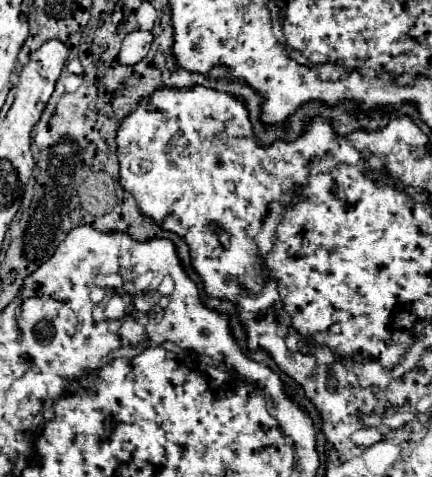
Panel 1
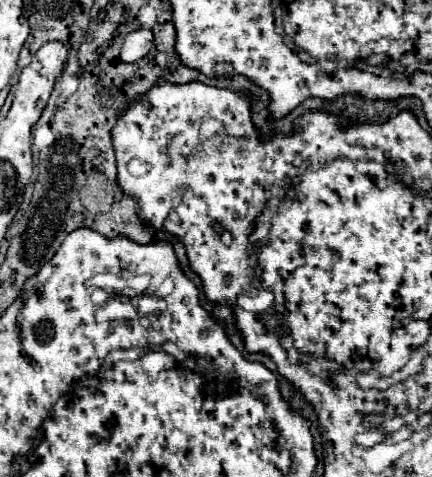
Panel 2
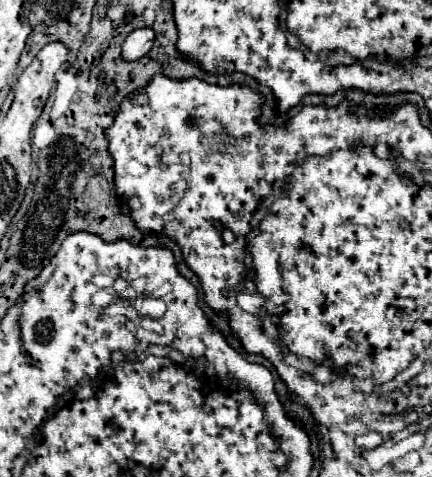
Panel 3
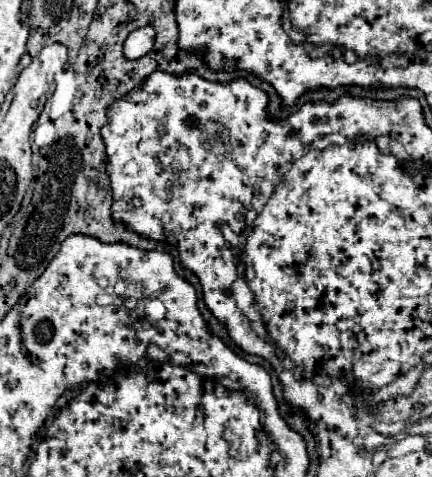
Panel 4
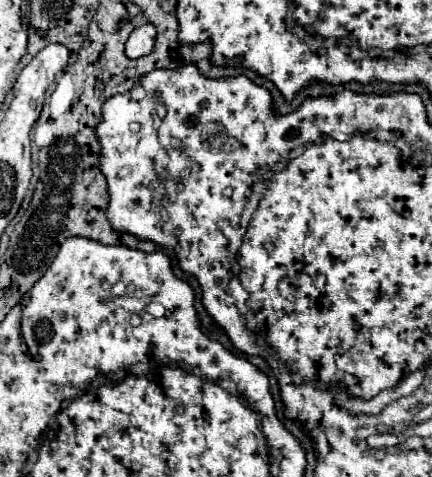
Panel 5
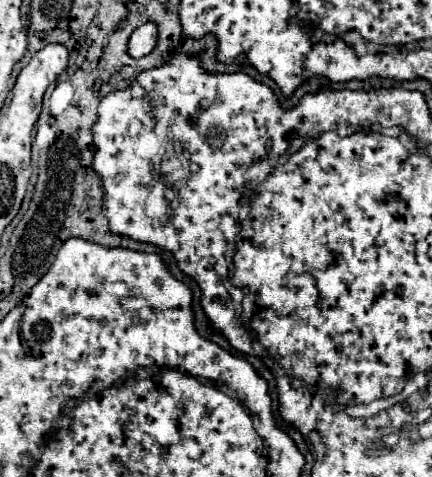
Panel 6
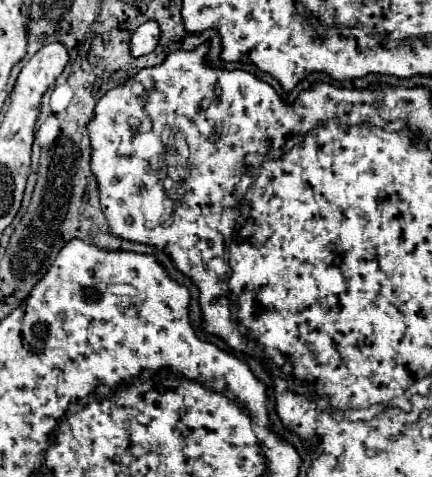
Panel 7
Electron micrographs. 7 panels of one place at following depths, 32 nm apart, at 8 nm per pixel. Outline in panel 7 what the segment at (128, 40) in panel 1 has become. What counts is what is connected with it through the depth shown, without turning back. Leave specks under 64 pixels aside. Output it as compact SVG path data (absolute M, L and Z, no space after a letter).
M154 20L144 22L142 26L136 28L136 32L132 34L132 42L130 42L130 52L132 56L144 56L150 54L160 38L160 26Z

